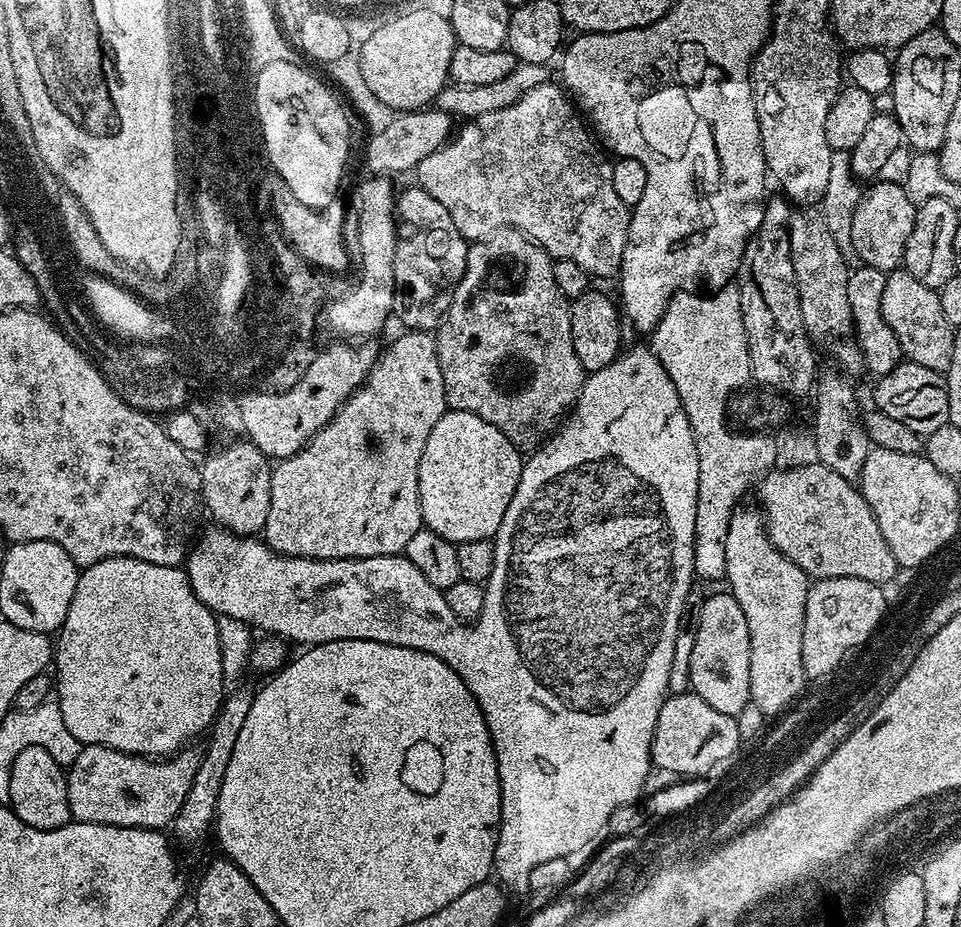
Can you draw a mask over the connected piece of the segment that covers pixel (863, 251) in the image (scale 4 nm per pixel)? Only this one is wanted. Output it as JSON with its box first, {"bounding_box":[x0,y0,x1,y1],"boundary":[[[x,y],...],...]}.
{"bounding_box":[851,180,917,274],"boundary":[[[876,180],[861,191],[858,206],[852,212],[851,244],[853,253],[865,267],[887,274],[903,263],[917,207],[917,203],[908,197],[903,184]]]}

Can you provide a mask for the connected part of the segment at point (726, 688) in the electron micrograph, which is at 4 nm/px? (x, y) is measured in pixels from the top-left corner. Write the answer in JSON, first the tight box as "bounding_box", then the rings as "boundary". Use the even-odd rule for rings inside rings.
{"bounding_box":[690,591,750,716],"boundary":[[[731,591],[716,592],[705,595],[700,613],[696,621],[698,630],[694,634],[694,650],[690,654],[691,691],[697,696],[710,702],[714,710],[722,710],[722,714],[735,716],[740,713],[742,706],[750,703],[750,628],[746,626],[746,614],[742,614],[742,606],[733,598]]]}

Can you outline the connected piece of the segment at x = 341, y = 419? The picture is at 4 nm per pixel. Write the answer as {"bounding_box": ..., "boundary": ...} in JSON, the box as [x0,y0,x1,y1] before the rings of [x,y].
{"bounding_box":[262,331,449,560],"boundary":[[[401,331],[401,336],[381,351],[378,363],[372,367],[370,374],[364,379],[363,384],[349,396],[347,402],[340,407],[330,418],[330,422],[307,446],[296,453],[279,461],[272,469],[270,478],[270,514],[266,514],[266,526],[262,539],[268,547],[273,548],[283,556],[297,556],[298,558],[314,558],[315,560],[357,560],[358,558],[378,558],[379,556],[399,556],[403,553],[406,542],[418,534],[424,519],[420,513],[420,499],[418,498],[418,462],[422,462],[422,450],[426,450],[426,438],[430,438],[430,430],[442,418],[444,412],[449,411],[448,388],[442,378],[442,366],[438,366],[438,352],[436,338],[432,332]]]}

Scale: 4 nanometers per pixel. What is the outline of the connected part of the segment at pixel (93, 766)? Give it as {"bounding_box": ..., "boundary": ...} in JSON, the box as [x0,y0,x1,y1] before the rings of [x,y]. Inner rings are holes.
{"bounding_box":[67,744,200,830],"boundary":[[[85,744],[80,749],[78,758],[67,765],[68,801],[72,811],[72,820],[81,824],[109,824],[123,828],[154,828],[164,830],[175,821],[182,810],[186,794],[194,782],[194,774],[200,765],[200,752],[181,750],[167,758],[149,758],[132,756],[128,752],[119,752],[101,744]]]}

